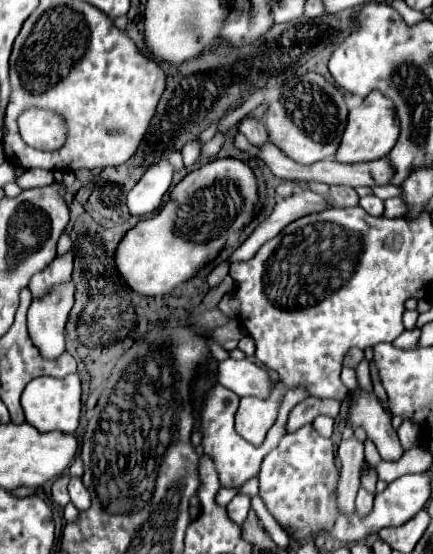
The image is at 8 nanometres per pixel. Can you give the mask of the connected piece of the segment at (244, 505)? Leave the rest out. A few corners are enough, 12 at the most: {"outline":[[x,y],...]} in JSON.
{"outline":[[236,495],[228,503],[228,517],[244,523],[250,511],[250,497]]}

